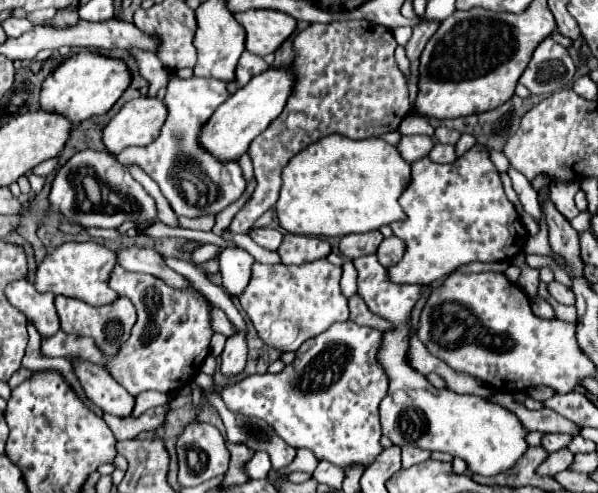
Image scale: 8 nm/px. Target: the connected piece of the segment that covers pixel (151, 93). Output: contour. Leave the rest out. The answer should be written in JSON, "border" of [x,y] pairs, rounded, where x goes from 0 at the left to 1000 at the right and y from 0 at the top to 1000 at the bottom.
{"border":[[[219,97],[216,105],[229,122],[236,154],[249,166],[247,197],[261,197],[266,178],[273,178],[279,170],[283,142],[276,134],[269,134],[269,126],[263,122],[259,110],[249,110],[249,105],[239,105],[239,101],[229,101],[229,97]]]}

